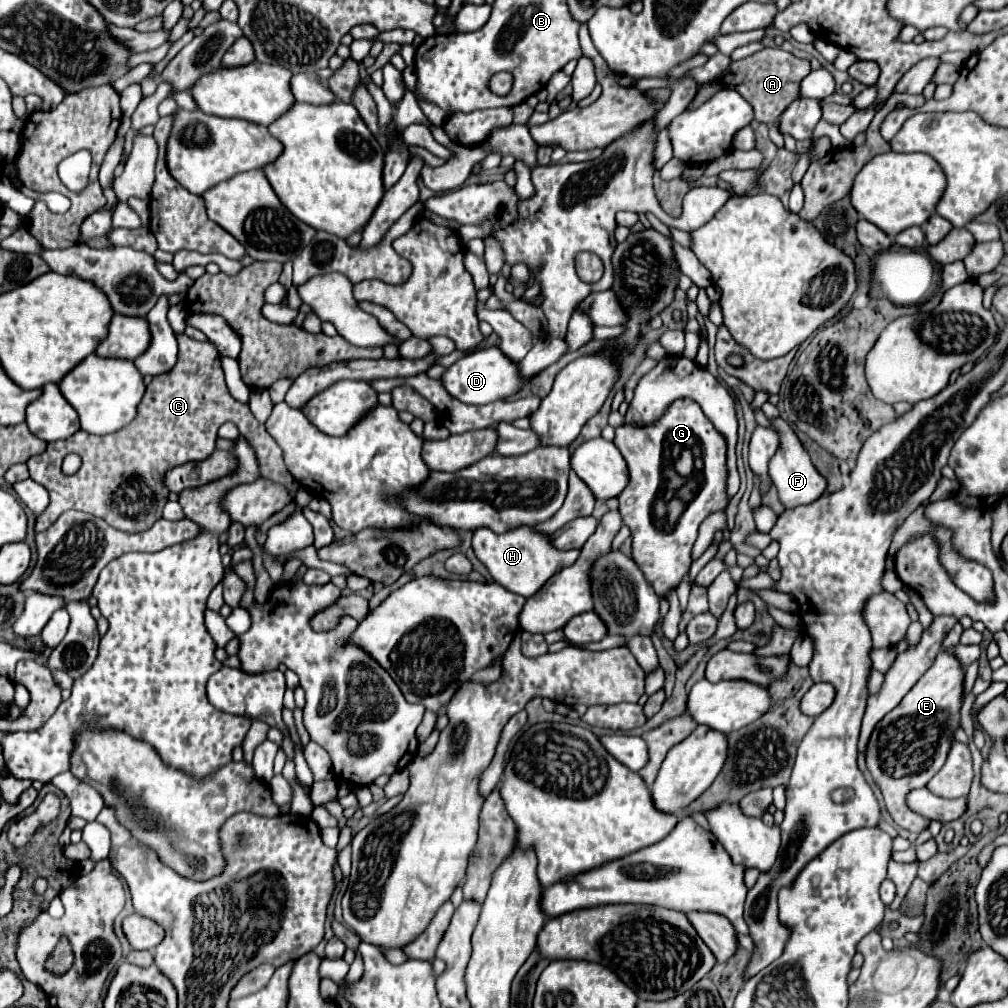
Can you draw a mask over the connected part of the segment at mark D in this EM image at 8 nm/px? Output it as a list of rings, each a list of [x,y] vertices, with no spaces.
[[[489,347],[487,351],[475,351],[457,359],[451,367],[447,367],[441,375],[441,383],[451,397],[469,403],[469,405],[487,405],[497,399],[507,399],[517,393],[523,381],[517,379],[517,365],[513,365],[497,347]]]

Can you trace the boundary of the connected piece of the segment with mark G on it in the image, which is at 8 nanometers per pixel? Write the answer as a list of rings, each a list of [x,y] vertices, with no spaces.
[[[679,399],[667,407],[659,421],[639,427],[621,423],[615,429],[615,447],[621,451],[629,469],[629,483],[619,493],[619,513],[623,523],[631,529],[631,555],[635,563],[645,573],[647,581],[653,585],[659,597],[667,597],[671,587],[677,587],[683,575],[691,567],[691,547],[697,539],[701,521],[715,513],[725,511],[731,497],[725,491],[727,485],[727,443],[713,423],[703,415],[701,407],[691,399]]]

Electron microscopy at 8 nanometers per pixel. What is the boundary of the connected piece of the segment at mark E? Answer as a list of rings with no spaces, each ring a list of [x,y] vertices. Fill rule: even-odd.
[[[941,651],[927,673],[903,697],[903,701],[893,711],[889,711],[883,721],[877,723],[869,739],[867,767],[881,787],[887,811],[891,813],[893,821],[907,831],[921,833],[931,823],[931,819],[921,817],[907,807],[907,793],[925,787],[933,775],[939,773],[947,759],[955,731],[961,727],[959,711],[963,705],[963,681],[965,669],[959,659],[955,659],[951,651]]]

